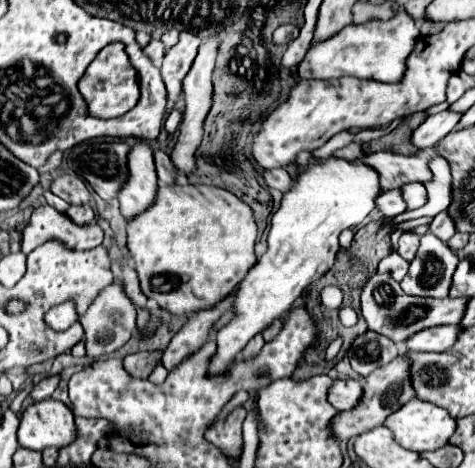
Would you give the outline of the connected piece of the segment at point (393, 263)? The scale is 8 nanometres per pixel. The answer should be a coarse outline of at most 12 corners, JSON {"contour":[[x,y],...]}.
{"contour":[[392,252],[380,260],[378,272],[390,272],[394,280],[406,276],[408,260]]}

